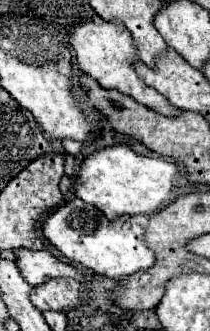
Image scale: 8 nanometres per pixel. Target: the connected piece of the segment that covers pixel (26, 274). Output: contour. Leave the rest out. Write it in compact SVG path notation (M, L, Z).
M18 249L16 251L16 265L22 271L22 277L30 285L46 283L46 279L56 279L56 277L72 277L78 281L84 281L84 273L76 269L70 263L60 261L54 257L50 251L32 251L32 249Z

